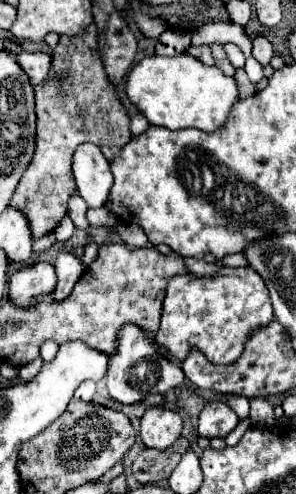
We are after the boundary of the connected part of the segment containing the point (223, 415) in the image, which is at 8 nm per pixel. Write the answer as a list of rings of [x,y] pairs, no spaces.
[[[206,401],[198,417],[198,433],[202,437],[226,437],[236,425],[236,413],[222,401]]]

